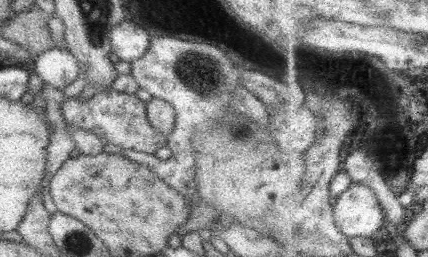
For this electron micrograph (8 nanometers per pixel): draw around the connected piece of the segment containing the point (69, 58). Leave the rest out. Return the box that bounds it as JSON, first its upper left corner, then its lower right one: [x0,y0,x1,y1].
[34,47,80,90]

